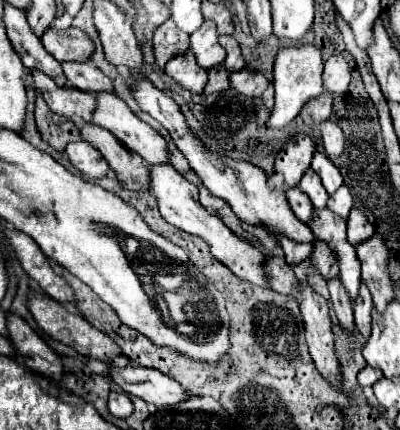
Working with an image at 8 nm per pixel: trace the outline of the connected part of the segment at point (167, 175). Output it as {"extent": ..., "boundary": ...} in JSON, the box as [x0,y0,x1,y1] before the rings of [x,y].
{"extent":[149,165,269,287],"boundary":[[[173,165],[149,167],[149,173],[151,173],[151,191],[155,193],[159,211],[167,223],[171,223],[191,235],[201,237],[209,245],[211,255],[217,261],[221,261],[225,267],[229,267],[239,279],[245,279],[259,287],[269,287],[269,275],[265,271],[263,253],[257,251],[257,245],[253,245],[247,239],[241,239],[241,235],[235,235],[233,231],[229,231],[229,227],[225,227],[225,223],[217,215],[205,211],[199,203],[199,193],[193,183],[189,183],[181,173],[177,173],[173,169]]]}

